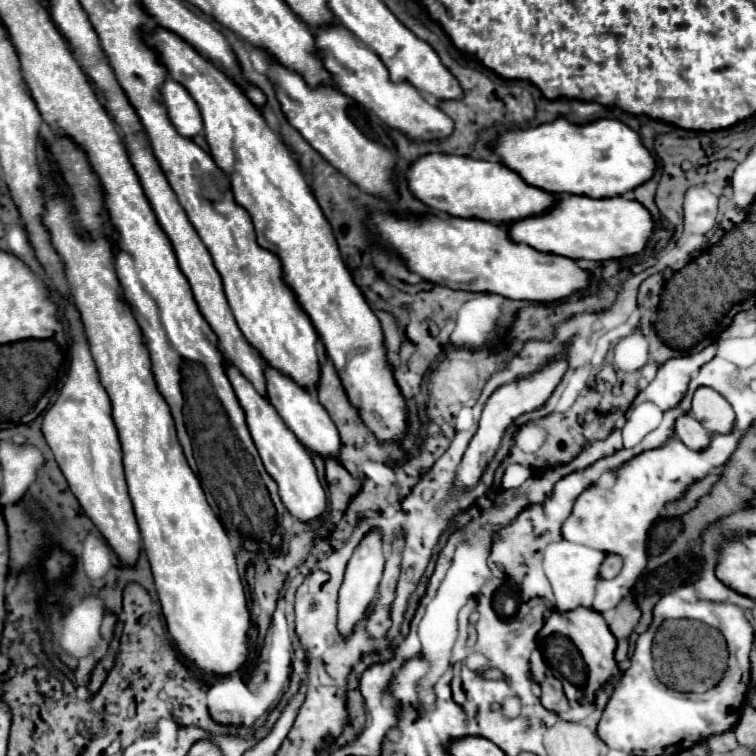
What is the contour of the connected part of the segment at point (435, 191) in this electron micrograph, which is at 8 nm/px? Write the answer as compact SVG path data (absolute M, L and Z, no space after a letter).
M441 152L425 154L407 166L405 176L411 194L427 208L459 218L479 218L495 224L509 224L517 222L517 218L543 214L555 202L553 194L525 184L517 172L509 170L501 162L473 160L471 156Z

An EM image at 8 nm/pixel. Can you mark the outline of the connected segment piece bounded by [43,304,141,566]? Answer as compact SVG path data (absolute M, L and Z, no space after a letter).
M69 304L69 314L73 320L73 344L71 344L71 366L67 382L57 398L57 402L43 416L43 436L55 454L55 460L67 478L71 492L79 500L85 514L93 520L97 530L105 536L109 546L125 564L135 564L141 550L141 534L133 514L133 506L127 494L123 464L121 464L121 444L117 438L117 428L111 418L111 402L105 388L99 382L95 362L89 354L89 346L83 336L83 328L77 324L79 314Z

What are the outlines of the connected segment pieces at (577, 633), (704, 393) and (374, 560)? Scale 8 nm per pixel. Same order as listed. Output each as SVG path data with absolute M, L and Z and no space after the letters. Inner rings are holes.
M579 606L579 608L569 610L569 612L551 610L551 614L545 618L545 624L543 624L541 634L543 636L549 636L549 634L555 634L555 632L569 636L573 640L573 644L579 648L579 652L581 652L581 656L583 656L583 660L587 664L587 670L589 670L587 686L585 686L585 698L589 702L593 702L595 692L617 672L617 664L615 664L615 658L613 658L613 652L615 652L617 642L615 642L611 630L607 628L603 616L597 610Z
M699 386L695 390L689 414L713 434L727 434L735 418L731 404L717 390L707 386Z
M373 528L365 534L365 538L359 542L357 550L353 552L353 556L347 564L347 570L345 570L345 582L339 590L339 622L337 622L337 628L343 636L347 636L353 630L353 626L363 618L367 606L373 602L373 598L379 590L383 564L385 564L385 554L383 554L381 530Z

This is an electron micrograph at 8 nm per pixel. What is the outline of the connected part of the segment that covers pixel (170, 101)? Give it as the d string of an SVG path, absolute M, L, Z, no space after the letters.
M167 80L161 88L161 96L167 106L169 120L181 136L193 138L203 130L203 118L197 108L197 102L193 102L191 94L179 82Z

